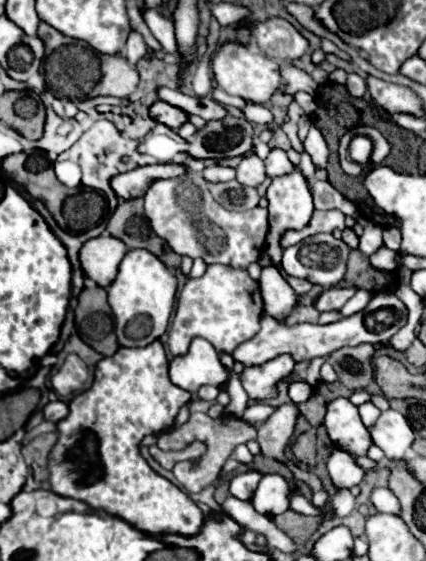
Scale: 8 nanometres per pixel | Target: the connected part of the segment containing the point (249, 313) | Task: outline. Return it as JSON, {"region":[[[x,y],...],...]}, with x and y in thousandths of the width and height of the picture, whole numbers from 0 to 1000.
{"region":[[[519,471],[486,474],[486,485],[472,496],[448,496],[415,538],[415,560],[397,588],[397,624],[406,635],[444,627],[444,610],[453,602],[491,606],[505,624],[547,627],[566,610],[594,602],[608,592],[608,567],[617,560],[617,538],[608,510],[585,496],[580,481],[552,481]]]}

